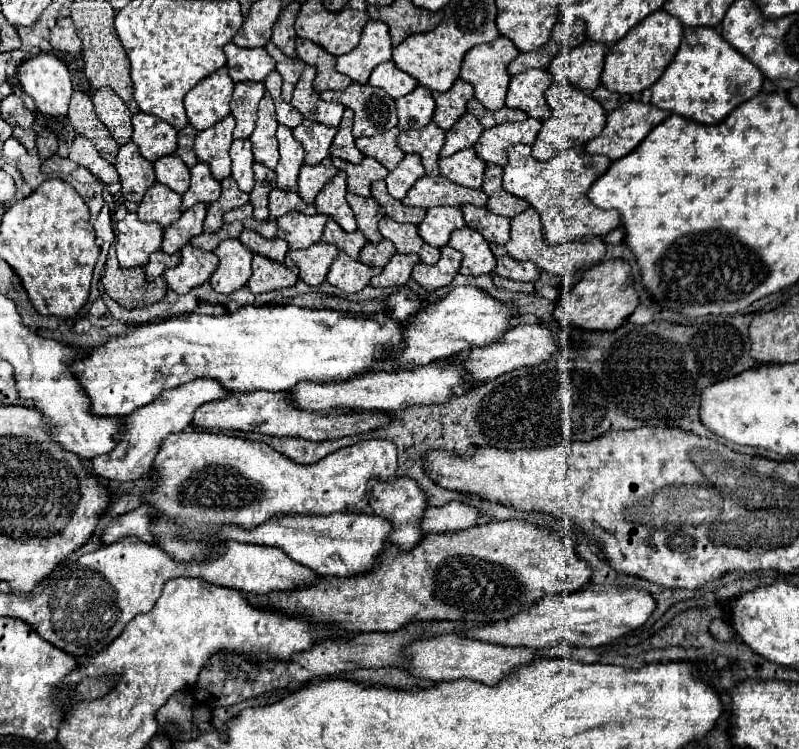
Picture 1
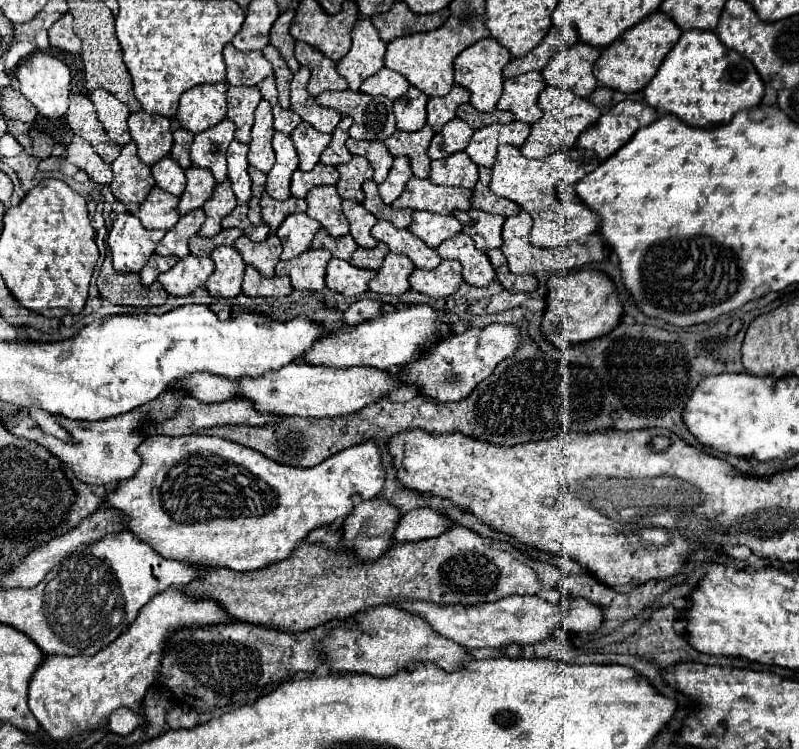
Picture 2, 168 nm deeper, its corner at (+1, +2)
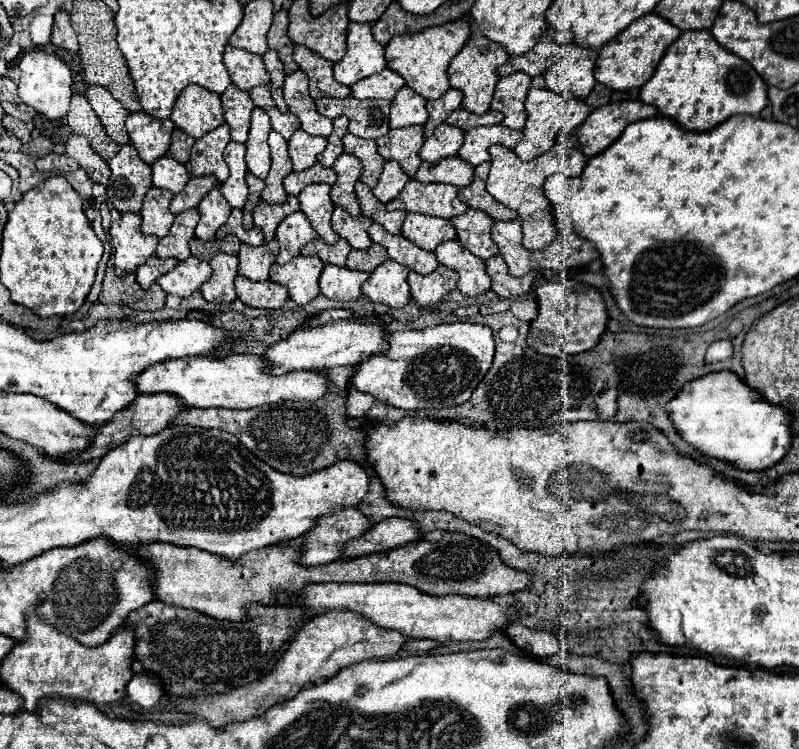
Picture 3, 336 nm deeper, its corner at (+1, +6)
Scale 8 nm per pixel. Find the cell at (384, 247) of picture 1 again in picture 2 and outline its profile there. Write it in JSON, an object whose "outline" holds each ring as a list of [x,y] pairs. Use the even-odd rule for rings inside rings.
{"outline":[[[377,243],[377,247],[373,247],[373,249],[359,247],[353,253],[353,257],[349,259],[349,263],[355,265],[355,267],[361,267],[361,269],[373,269],[373,271],[377,271],[381,267],[381,263],[383,263],[387,253],[389,253],[389,247],[385,243]]]}

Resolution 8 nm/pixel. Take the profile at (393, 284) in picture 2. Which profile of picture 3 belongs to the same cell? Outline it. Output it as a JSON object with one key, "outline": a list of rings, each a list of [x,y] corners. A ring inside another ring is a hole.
{"outline":[[[387,259],[363,283],[363,295],[371,301],[385,303],[389,307],[403,307],[409,301],[407,275],[409,267],[399,265],[393,259]]]}

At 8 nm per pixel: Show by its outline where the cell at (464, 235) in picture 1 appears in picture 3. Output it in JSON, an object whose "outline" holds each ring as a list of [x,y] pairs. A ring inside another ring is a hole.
{"outline":[[[449,239],[443,241],[437,249],[435,255],[441,265],[447,265],[459,273],[457,289],[463,295],[481,295],[491,287],[491,277],[487,275],[485,261],[477,255],[473,255],[465,245],[461,245],[459,239]]]}

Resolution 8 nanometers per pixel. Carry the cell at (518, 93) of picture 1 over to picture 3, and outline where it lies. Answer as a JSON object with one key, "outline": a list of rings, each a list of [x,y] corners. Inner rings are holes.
{"outline":[[[513,73],[499,79],[493,93],[491,109],[501,111],[505,115],[503,125],[519,131],[525,127],[527,121],[525,97],[529,89],[531,89],[531,77],[525,73]]]}

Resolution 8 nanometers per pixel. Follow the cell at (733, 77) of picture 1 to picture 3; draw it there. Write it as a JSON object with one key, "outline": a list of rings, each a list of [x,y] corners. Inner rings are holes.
{"outline":[[[683,31],[673,45],[665,51],[663,59],[659,61],[653,77],[641,87],[639,91],[641,101],[651,103],[659,109],[661,115],[677,121],[687,131],[707,131],[715,125],[723,123],[731,115],[759,115],[759,111],[767,105],[767,85],[761,81],[757,71],[735,53],[729,53],[721,47],[711,31]]]}

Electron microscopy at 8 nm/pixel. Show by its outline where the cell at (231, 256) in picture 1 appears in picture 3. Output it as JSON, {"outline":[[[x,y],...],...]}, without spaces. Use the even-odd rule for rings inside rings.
{"outline":[[[217,253],[209,261],[209,265],[213,267],[213,277],[211,277],[211,281],[205,281],[201,285],[203,297],[211,303],[231,303],[237,297],[233,281],[237,277],[239,259],[235,255]]]}

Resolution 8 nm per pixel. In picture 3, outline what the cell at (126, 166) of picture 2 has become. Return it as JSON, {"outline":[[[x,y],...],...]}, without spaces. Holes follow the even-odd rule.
{"outline":[[[123,145],[119,149],[119,153],[107,161],[109,167],[111,167],[111,181],[107,185],[107,201],[121,213],[127,213],[127,211],[135,211],[139,213],[141,209],[141,203],[143,203],[143,197],[145,193],[151,189],[151,165],[143,163],[137,155],[137,149],[133,145]]]}

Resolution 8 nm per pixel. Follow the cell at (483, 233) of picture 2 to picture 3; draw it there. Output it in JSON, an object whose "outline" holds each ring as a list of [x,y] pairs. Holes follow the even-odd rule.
{"outline":[[[467,209],[465,213],[451,219],[457,229],[457,239],[481,259],[489,259],[499,253],[495,241],[491,239],[493,219],[477,209]]]}

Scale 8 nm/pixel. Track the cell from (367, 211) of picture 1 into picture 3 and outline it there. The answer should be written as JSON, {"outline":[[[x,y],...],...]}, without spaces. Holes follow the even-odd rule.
{"outline":[[[337,205],[333,211],[331,223],[333,223],[333,229],[339,233],[339,237],[347,239],[353,249],[369,249],[369,245],[373,243],[367,235],[367,229],[373,221],[365,215],[351,217],[349,213],[345,213],[343,207]]]}

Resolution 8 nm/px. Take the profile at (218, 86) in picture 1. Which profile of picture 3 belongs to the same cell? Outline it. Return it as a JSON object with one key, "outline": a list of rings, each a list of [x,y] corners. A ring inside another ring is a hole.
{"outline":[[[189,85],[177,97],[171,121],[177,129],[183,129],[187,135],[199,139],[225,123],[221,99],[217,93],[201,85]]]}

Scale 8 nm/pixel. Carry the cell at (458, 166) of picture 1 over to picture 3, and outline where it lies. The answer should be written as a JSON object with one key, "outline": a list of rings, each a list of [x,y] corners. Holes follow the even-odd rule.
{"outline":[[[453,155],[445,157],[437,163],[421,163],[415,179],[421,183],[449,183],[457,187],[467,187],[473,181],[473,165],[465,163],[465,159]]]}

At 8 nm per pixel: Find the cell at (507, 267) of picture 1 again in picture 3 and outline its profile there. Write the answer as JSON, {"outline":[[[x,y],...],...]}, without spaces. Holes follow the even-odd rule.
{"outline":[[[491,261],[491,267],[489,267],[489,275],[493,279],[491,283],[491,289],[499,295],[499,297],[521,297],[521,295],[527,295],[529,289],[533,287],[533,279],[535,279],[535,271],[529,271],[527,275],[523,277],[511,277],[507,273],[507,265],[503,261]]]}

